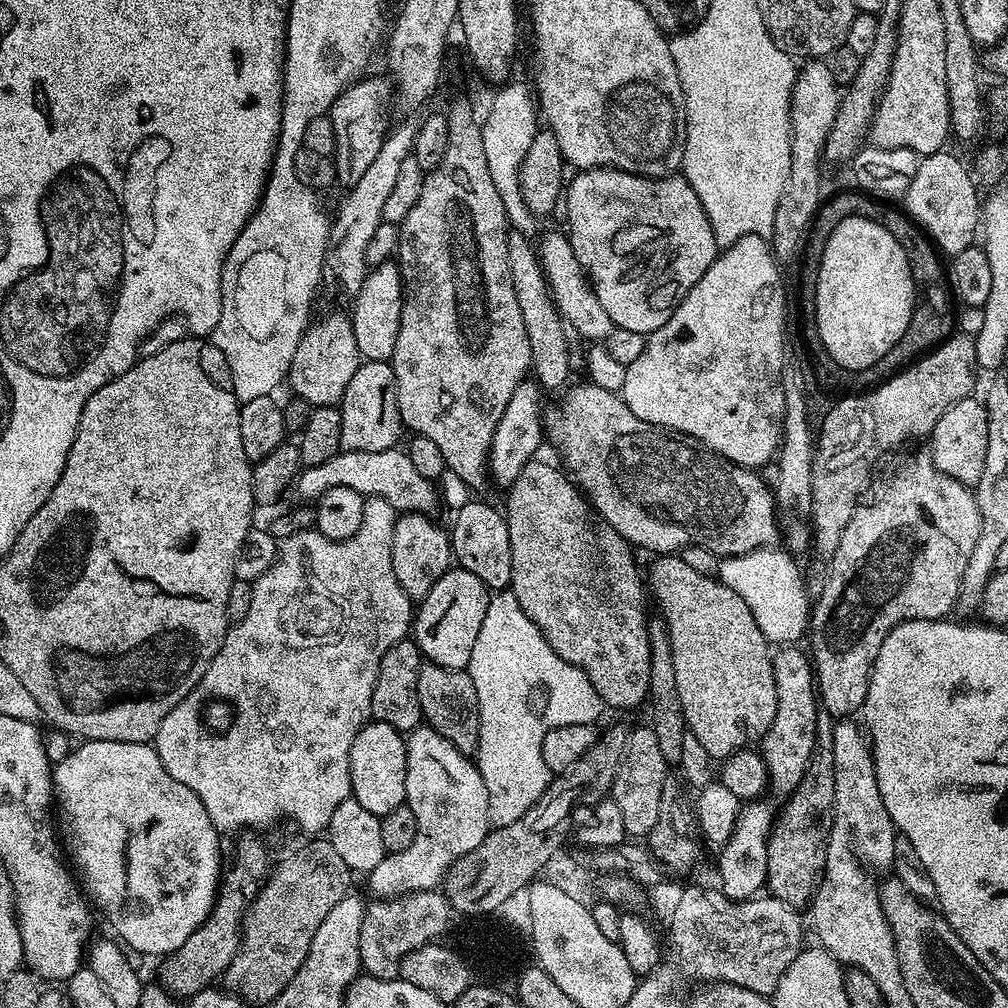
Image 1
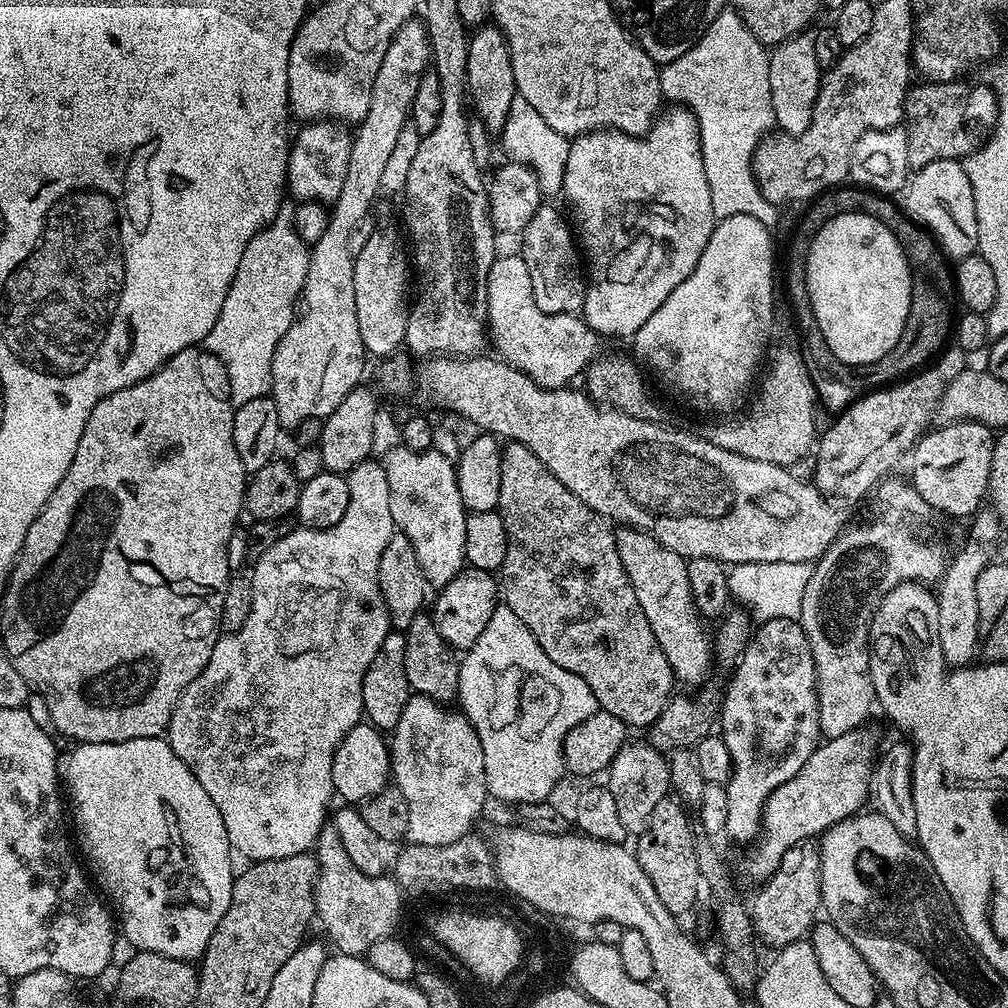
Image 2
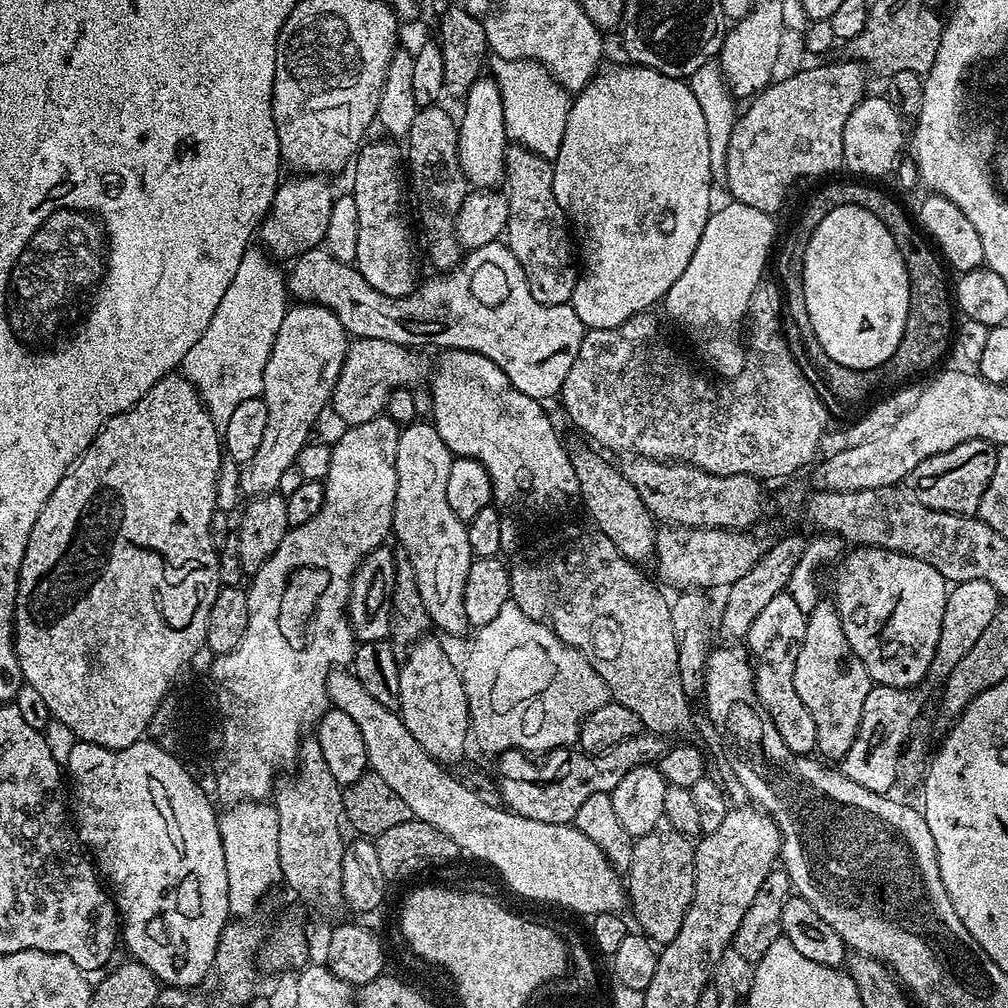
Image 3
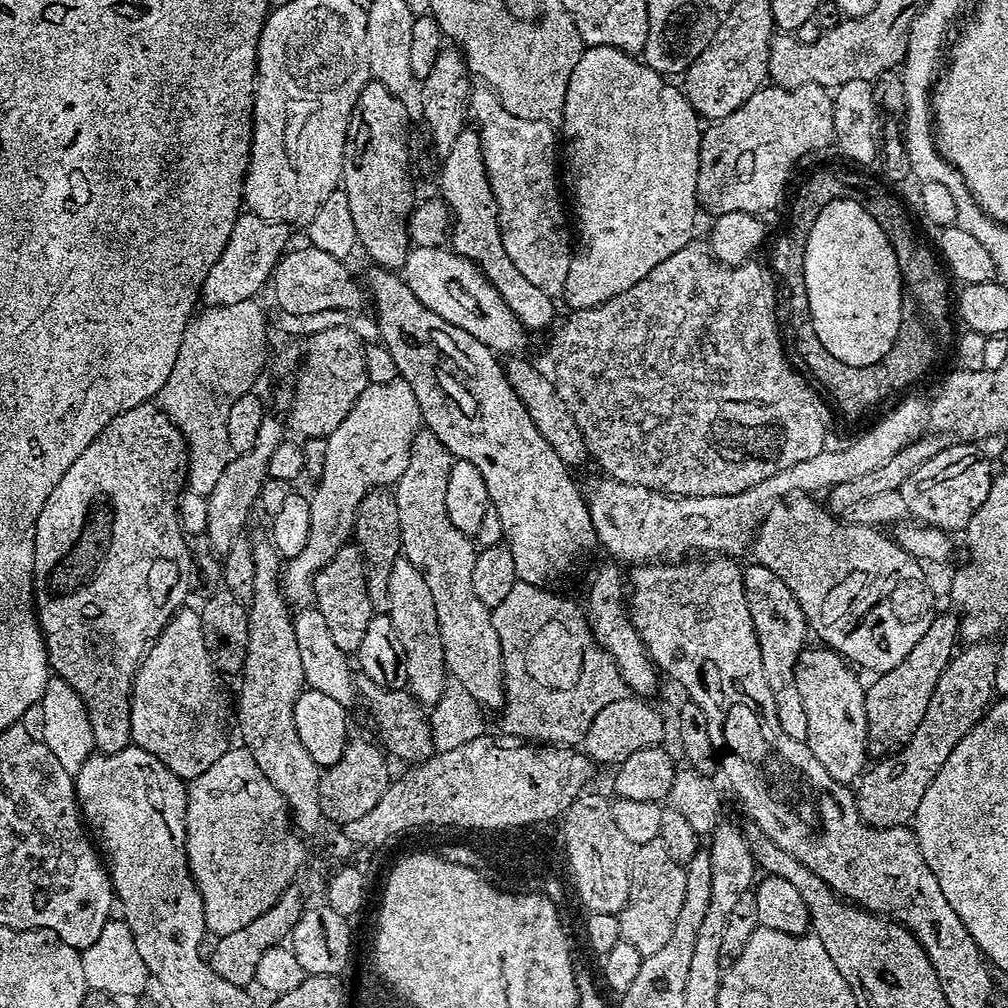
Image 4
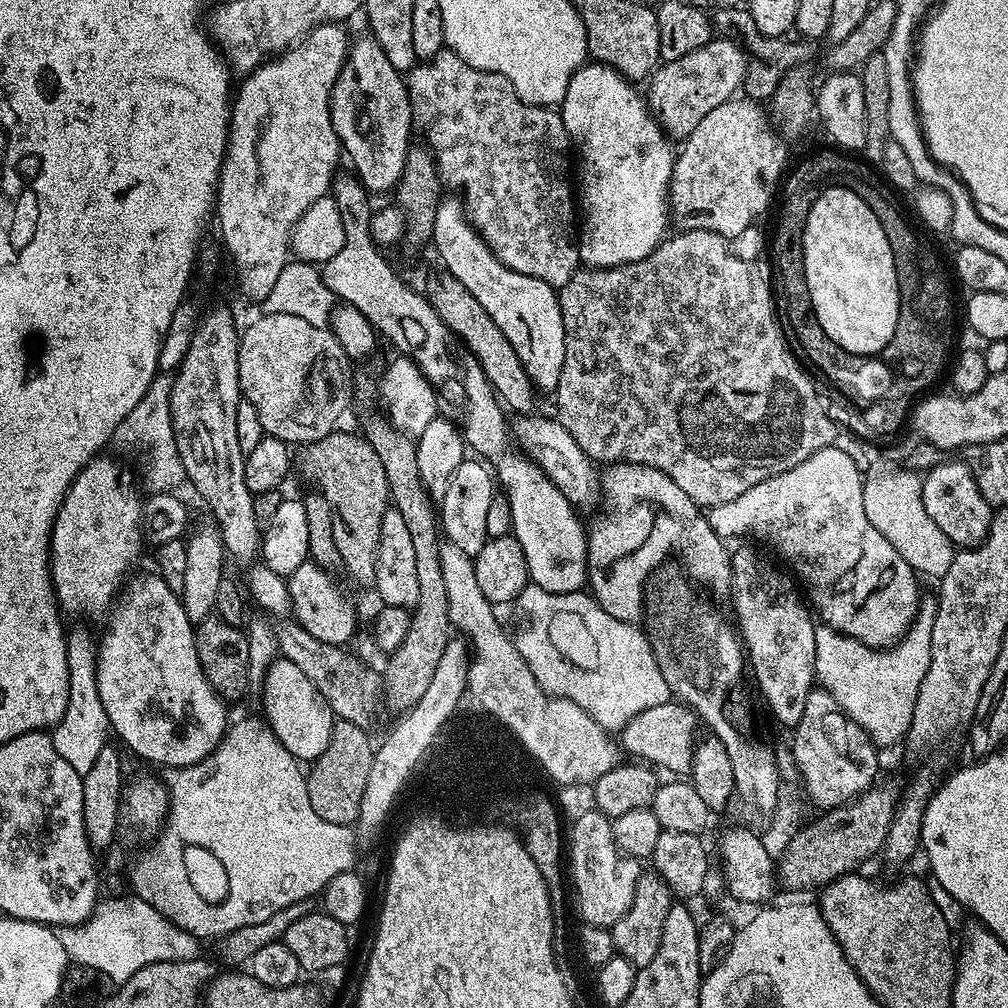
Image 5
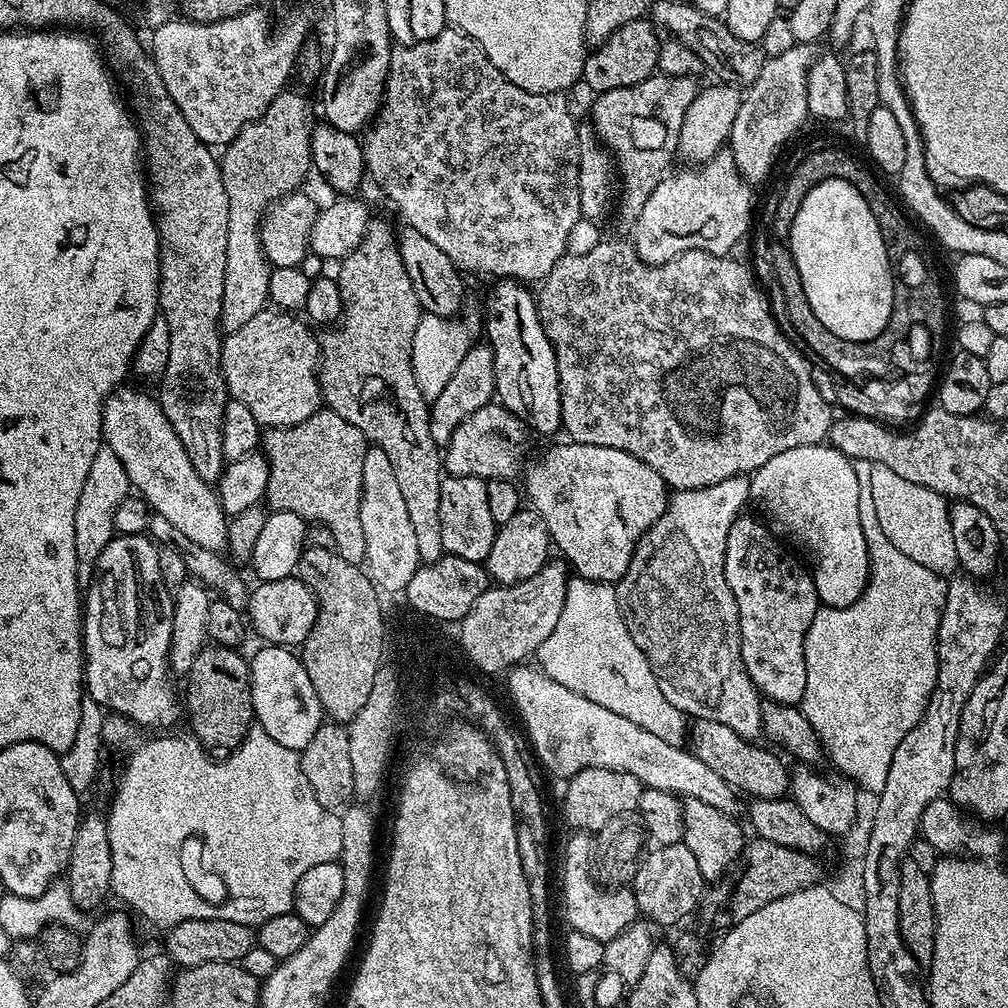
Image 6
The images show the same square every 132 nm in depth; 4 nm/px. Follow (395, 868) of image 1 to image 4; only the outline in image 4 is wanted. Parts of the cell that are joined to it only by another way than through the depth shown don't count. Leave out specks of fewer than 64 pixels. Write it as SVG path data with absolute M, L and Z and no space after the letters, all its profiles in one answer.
M403 558L394 562L394 570L390 572L390 606L386 615L392 619L396 631L396 642L408 675L407 687L422 705L436 706L443 698L446 679L438 610L434 610L434 598L430 586L426 586L426 578Z

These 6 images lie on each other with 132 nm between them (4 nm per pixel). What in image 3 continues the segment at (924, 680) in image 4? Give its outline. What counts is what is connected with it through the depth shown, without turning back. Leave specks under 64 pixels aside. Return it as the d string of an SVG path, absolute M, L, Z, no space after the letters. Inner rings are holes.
M967 580L961 584L953 583L949 587L946 606L942 610L940 635L936 638L932 664L926 670L926 680L936 686L943 685L944 681L948 679L950 670L954 670L954 666L958 666L958 662L962 662L963 656L973 648L974 642L978 642L978 638L984 633L986 626L990 626L1001 603L1002 597L994 590L994 586L990 586L990 582ZM876 684L870 694L866 694L866 703L862 705L862 722L858 726L854 746L838 764L839 771L846 778L858 782L858 786L866 786L866 790L885 794L893 791L891 788L898 784L900 754L917 727L916 719L924 712L924 696L920 691L919 687L895 688Z

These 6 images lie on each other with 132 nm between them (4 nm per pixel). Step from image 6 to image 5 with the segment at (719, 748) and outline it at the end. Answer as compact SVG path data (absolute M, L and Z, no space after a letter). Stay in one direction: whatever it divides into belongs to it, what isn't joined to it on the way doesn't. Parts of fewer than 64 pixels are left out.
M669 702L662 706L650 706L650 710L642 710L626 726L619 729L618 743L629 757L640 762L647 762L657 769L672 772L677 777L684 778L692 771L692 751L696 748L698 739L698 717L687 704L683 702Z

